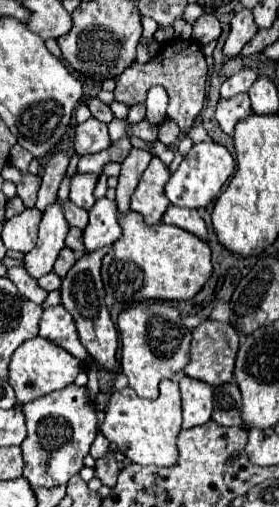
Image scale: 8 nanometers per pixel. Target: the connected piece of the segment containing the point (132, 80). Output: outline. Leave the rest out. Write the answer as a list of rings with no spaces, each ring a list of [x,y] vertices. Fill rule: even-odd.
[[[170,40],[166,46],[162,44],[160,52],[156,58],[152,58],[148,64],[138,64],[134,62],[128,70],[124,70],[116,78],[116,90],[114,90],[114,100],[122,102],[126,106],[136,106],[146,102],[146,94],[152,86],[160,84],[168,90],[170,94],[170,104],[166,112],[166,120],[172,120],[178,124],[180,130],[192,128],[196,116],[200,114],[204,100],[206,100],[206,60],[200,50],[200,44],[194,40]],[[166,48],[166,52],[164,52]]]

